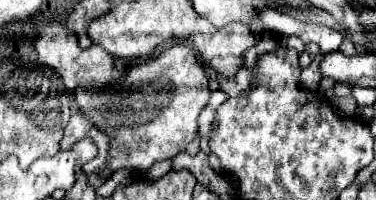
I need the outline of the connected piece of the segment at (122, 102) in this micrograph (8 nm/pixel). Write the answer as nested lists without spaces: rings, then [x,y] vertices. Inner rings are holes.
[[[174,44],[158,58],[132,66],[124,74],[124,86],[134,90],[100,92],[100,96],[76,96],[80,112],[112,136],[106,168],[148,170],[156,162],[172,160],[198,136],[198,114],[210,100],[210,78],[190,44]]]

